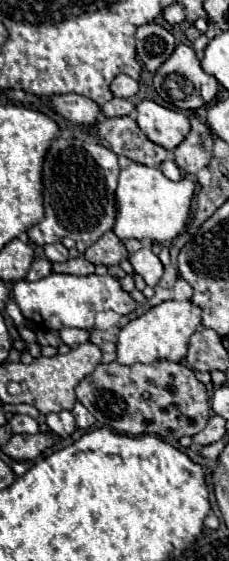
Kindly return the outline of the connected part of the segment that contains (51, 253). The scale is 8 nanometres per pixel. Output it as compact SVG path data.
M53 243L53 245L45 245L45 255L47 259L51 259L53 263L63 263L69 259L67 249L61 243Z

